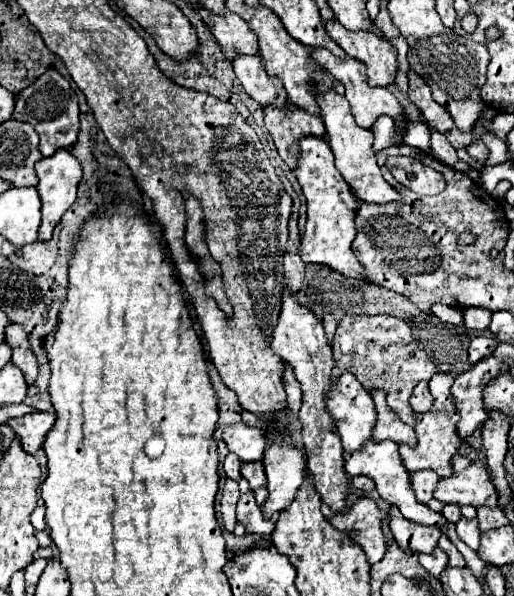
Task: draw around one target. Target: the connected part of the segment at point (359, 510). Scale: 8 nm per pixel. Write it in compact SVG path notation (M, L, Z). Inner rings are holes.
M371 498L357 500L347 514L331 516L329 524L343 532L349 530L353 542L363 548L367 562L373 564L385 556L387 542L381 532L381 514L375 500Z

